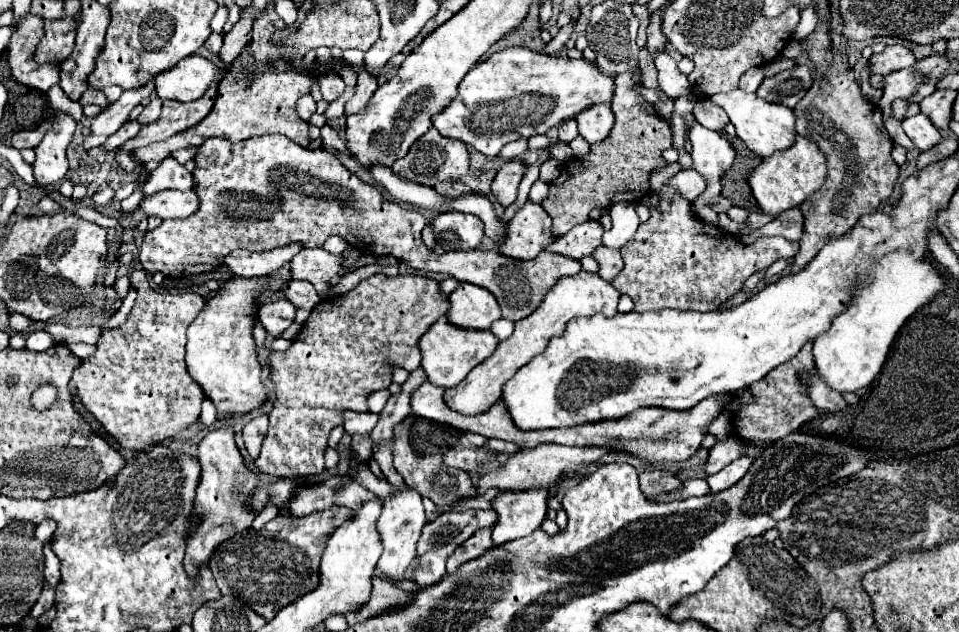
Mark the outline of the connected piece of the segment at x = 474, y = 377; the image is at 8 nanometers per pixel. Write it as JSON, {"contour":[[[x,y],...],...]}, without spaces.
{"contour":[[[581,271],[577,277],[561,279],[545,295],[543,303],[527,319],[521,319],[515,323],[513,335],[509,339],[501,341],[489,359],[485,359],[479,367],[475,367],[463,379],[463,383],[445,391],[445,403],[451,405],[453,411],[459,411],[463,415],[481,415],[481,413],[489,411],[491,405],[501,399],[503,383],[507,383],[507,379],[511,379],[525,363],[529,363],[529,359],[543,353],[551,337],[563,335],[569,319],[575,319],[579,315],[589,317],[595,313],[603,313],[605,317],[613,317],[617,313],[619,297],[621,297],[621,293],[611,283],[603,281],[599,275],[591,275],[587,271]]]}

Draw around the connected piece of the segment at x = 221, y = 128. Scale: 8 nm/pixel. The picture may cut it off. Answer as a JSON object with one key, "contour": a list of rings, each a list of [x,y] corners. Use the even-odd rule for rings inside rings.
{"contour":[[[273,9],[267,11],[261,19],[257,19],[249,47],[245,47],[233,59],[229,73],[219,83],[219,95],[217,95],[217,101],[215,101],[211,113],[207,115],[207,119],[203,119],[203,123],[197,123],[195,127],[191,127],[179,135],[169,137],[167,141],[151,143],[143,149],[137,149],[135,157],[139,161],[143,159],[143,163],[163,161],[175,149],[199,147],[209,137],[225,137],[225,139],[237,143],[237,141],[257,137],[257,135],[269,135],[269,133],[283,135],[283,123],[287,123],[291,119],[291,107],[295,105],[295,101],[299,97],[311,93],[315,81],[321,75],[329,75],[329,73],[341,75],[343,67],[349,67],[351,71],[357,73],[355,65],[347,63],[343,57],[333,57],[333,55],[331,55],[329,65],[323,65],[323,63],[319,63],[319,59],[315,59],[311,69],[301,69],[301,71],[295,69],[285,59],[285,57],[289,57],[289,53],[283,51],[283,47],[279,47],[279,39],[275,39],[275,35],[283,29],[285,29],[285,23]]]}

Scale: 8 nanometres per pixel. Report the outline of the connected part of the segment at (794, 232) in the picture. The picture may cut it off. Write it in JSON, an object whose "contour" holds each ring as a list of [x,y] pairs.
{"contour":[[[789,209],[785,213],[781,213],[777,219],[773,219],[771,223],[767,223],[765,227],[757,229],[750,234],[742,234],[737,232],[735,237],[743,244],[749,245],[765,236],[782,236],[789,241],[799,241],[803,235],[803,213],[799,209]]]}

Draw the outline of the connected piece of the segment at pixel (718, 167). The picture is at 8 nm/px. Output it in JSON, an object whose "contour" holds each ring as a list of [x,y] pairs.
{"contour":[[[693,123],[689,127],[689,139],[691,139],[691,145],[693,145],[691,157],[693,157],[695,171],[707,179],[707,189],[697,199],[699,217],[703,217],[705,223],[719,225],[717,213],[711,211],[709,201],[719,195],[721,177],[733,165],[735,149],[731,147],[731,143],[721,133],[705,129],[699,123]]]}

